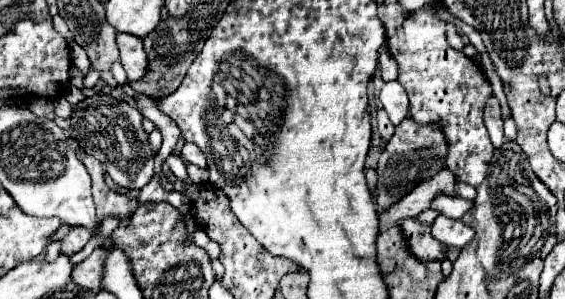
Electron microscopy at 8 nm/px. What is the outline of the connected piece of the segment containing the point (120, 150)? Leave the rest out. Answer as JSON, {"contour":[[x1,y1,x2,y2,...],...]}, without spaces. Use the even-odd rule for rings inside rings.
{"contour":[[92,91,84,95,86,101,78,103,68,117,70,133,86,155,96,157,114,183,126,189,142,189,154,175,154,151,148,133,142,127,142,113,128,101,118,101,110,93]]}

